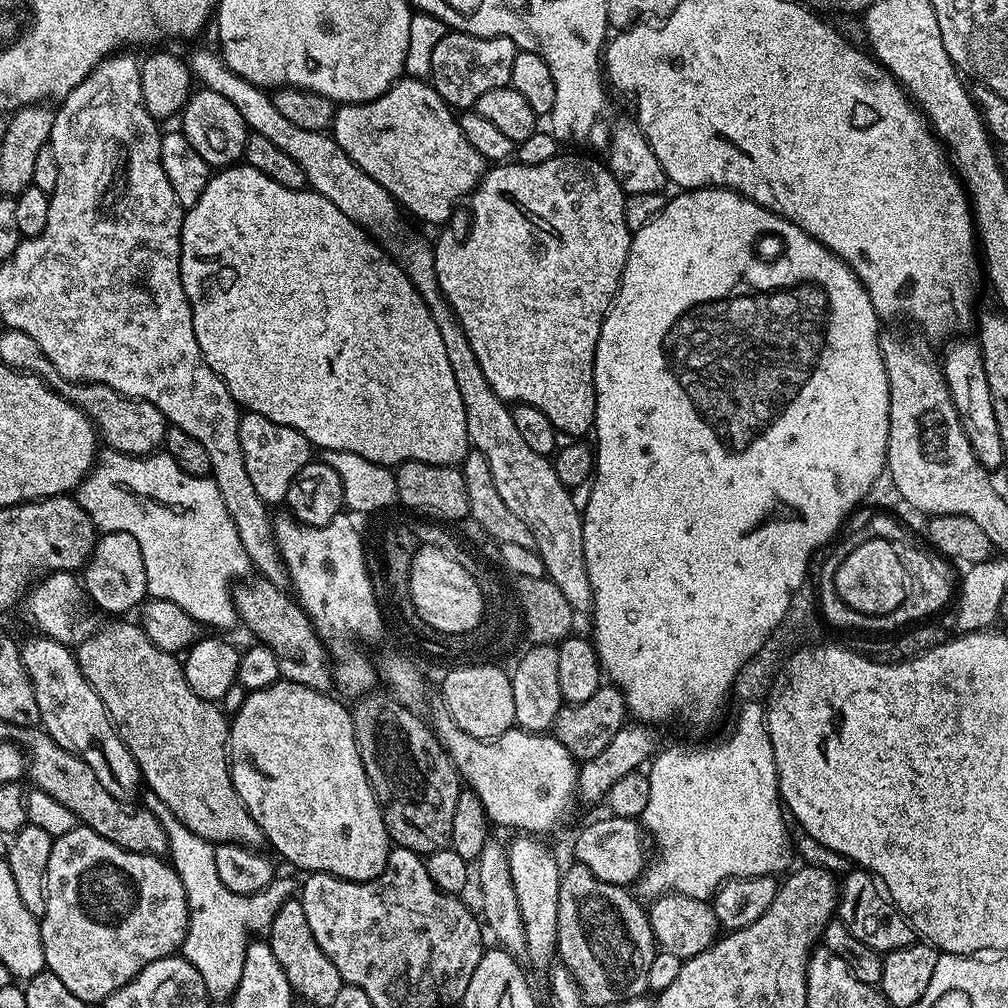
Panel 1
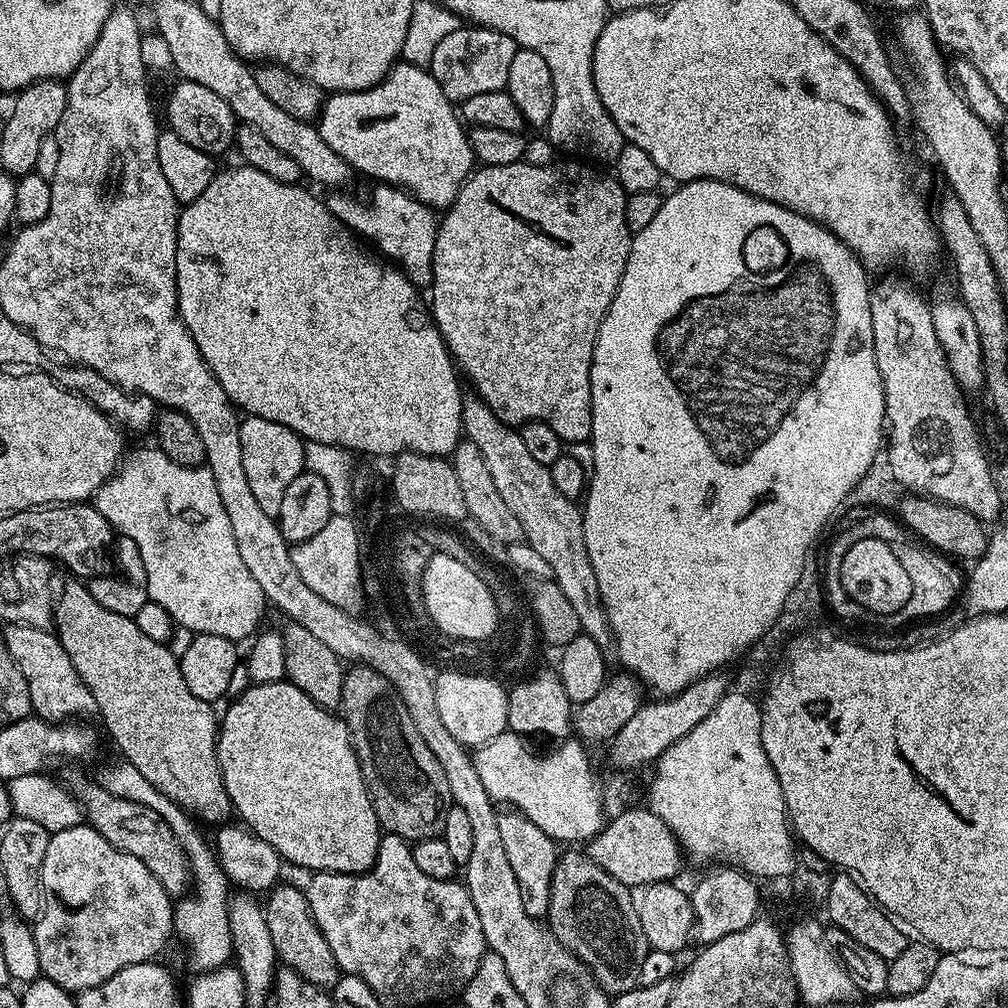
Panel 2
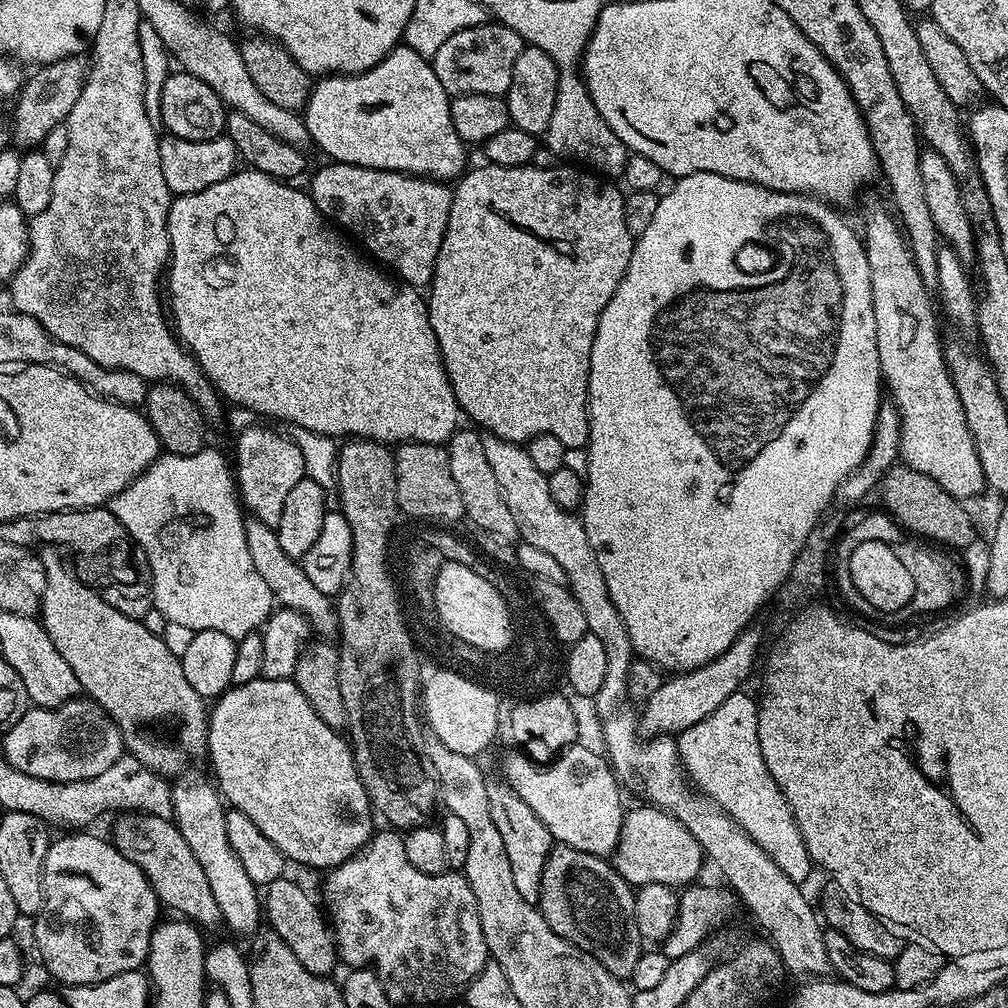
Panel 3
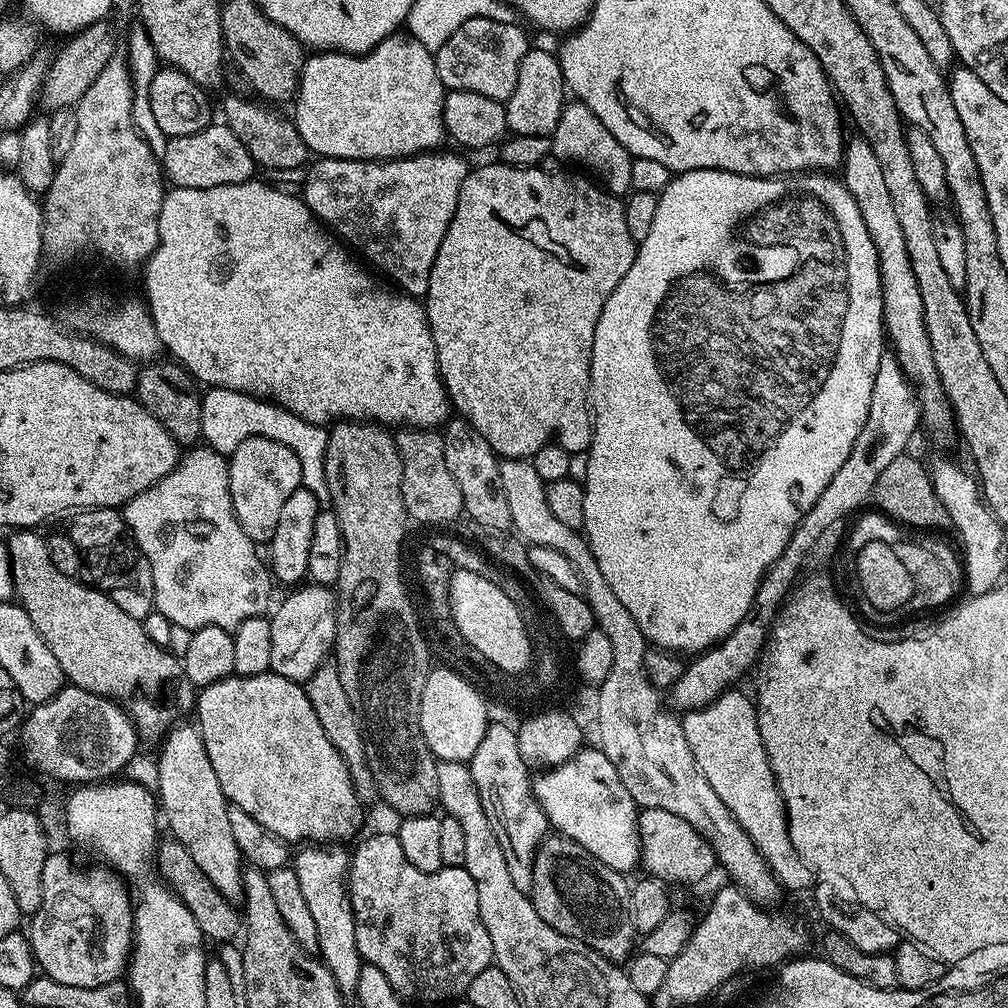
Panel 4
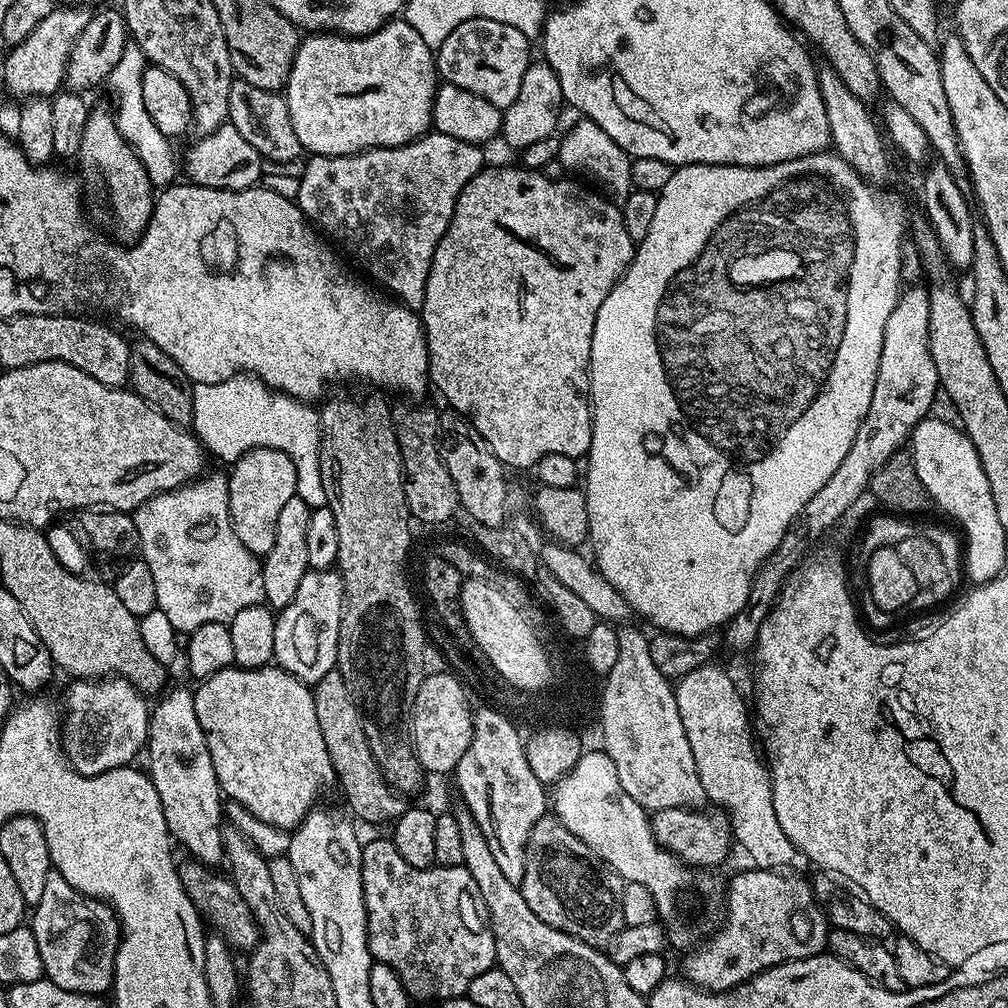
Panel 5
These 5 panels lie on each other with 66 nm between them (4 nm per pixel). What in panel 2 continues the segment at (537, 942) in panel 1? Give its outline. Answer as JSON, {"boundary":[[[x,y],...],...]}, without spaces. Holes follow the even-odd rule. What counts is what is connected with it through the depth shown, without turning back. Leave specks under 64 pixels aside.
{"boundary":[[[504,810],[499,813],[498,830],[502,834],[502,847],[505,848],[506,858],[514,870],[514,878],[518,878],[518,890],[522,890],[522,906],[526,906],[526,914],[537,918],[547,917],[552,879],[558,859],[557,841],[549,838],[546,830],[534,826],[530,818],[515,810]]]}

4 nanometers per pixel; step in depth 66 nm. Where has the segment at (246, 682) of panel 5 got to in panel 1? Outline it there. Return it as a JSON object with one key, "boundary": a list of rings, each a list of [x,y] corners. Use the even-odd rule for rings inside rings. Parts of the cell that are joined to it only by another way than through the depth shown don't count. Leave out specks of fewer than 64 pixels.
{"boundary":[[[283,678],[257,692],[249,692],[246,702],[242,702],[242,710],[231,717],[228,729],[228,767],[232,769],[232,785],[238,790],[238,798],[250,810],[250,818],[258,822],[264,832],[264,839],[284,860],[289,860],[296,868],[305,868],[305,873],[325,872],[343,880],[373,880],[380,876],[388,861],[390,841],[384,815],[380,803],[376,800],[374,790],[366,778],[366,770],[362,766],[362,758],[358,754],[356,727],[352,721],[349,705],[339,704],[328,692],[319,692],[310,686],[302,686],[298,682],[290,682]]]}

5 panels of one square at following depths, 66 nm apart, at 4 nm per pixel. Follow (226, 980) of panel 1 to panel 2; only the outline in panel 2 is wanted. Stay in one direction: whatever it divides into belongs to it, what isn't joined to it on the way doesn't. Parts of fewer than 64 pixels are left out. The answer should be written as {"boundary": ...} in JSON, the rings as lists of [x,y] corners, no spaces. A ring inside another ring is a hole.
{"boundary":[[[135,770],[129,771],[129,776],[108,776],[102,780],[104,788],[110,794],[126,798],[130,802],[138,802],[142,806],[150,806],[157,814],[166,818],[166,826],[174,830],[174,836],[188,855],[188,862],[192,865],[194,877],[194,892],[197,896],[193,904],[177,903],[174,908],[174,932],[177,937],[184,939],[186,947],[190,948],[192,960],[199,971],[212,971],[216,968],[225,967],[233,957],[232,939],[230,938],[230,918],[228,910],[230,907],[230,881],[225,876],[216,857],[213,845],[204,841],[203,836],[196,830],[197,821],[183,808],[166,798],[154,787],[151,782],[146,782],[142,774]]]}

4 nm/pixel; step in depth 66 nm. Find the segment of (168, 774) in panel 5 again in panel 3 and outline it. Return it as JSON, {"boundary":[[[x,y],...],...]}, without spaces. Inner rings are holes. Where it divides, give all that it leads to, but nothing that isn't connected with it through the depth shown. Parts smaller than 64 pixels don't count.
{"boundary":[[[187,772],[177,775],[172,784],[172,817],[176,829],[186,838],[190,850],[194,850],[194,858],[198,858],[198,866],[206,873],[206,882],[210,882],[223,923],[228,923],[229,930],[236,936],[252,936],[259,930],[260,920],[262,924],[262,896],[258,885],[250,882],[242,862],[238,862],[230,838],[226,838],[225,801],[207,775]]]}

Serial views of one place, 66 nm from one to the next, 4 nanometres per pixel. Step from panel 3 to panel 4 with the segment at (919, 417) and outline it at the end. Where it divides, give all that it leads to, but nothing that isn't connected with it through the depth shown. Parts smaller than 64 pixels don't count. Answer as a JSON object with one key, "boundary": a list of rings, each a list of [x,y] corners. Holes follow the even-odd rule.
{"boundary":[[[863,138],[855,139],[849,139],[844,145],[842,179],[862,210],[866,230],[880,259],[880,276],[884,279],[884,327],[887,343],[896,361],[900,363],[901,370],[918,389],[923,427],[925,429],[928,427],[932,432],[953,431],[952,405],[948,403],[948,396],[944,392],[944,387],[940,385],[934,362],[934,350],[931,349],[924,321],[922,294],[918,294],[918,282],[914,278],[910,258],[906,254],[906,238],[902,238],[902,226],[898,226],[898,217],[894,215],[894,202],[890,199],[886,187],[882,165],[878,162],[874,150],[870,148],[870,142]]]}

